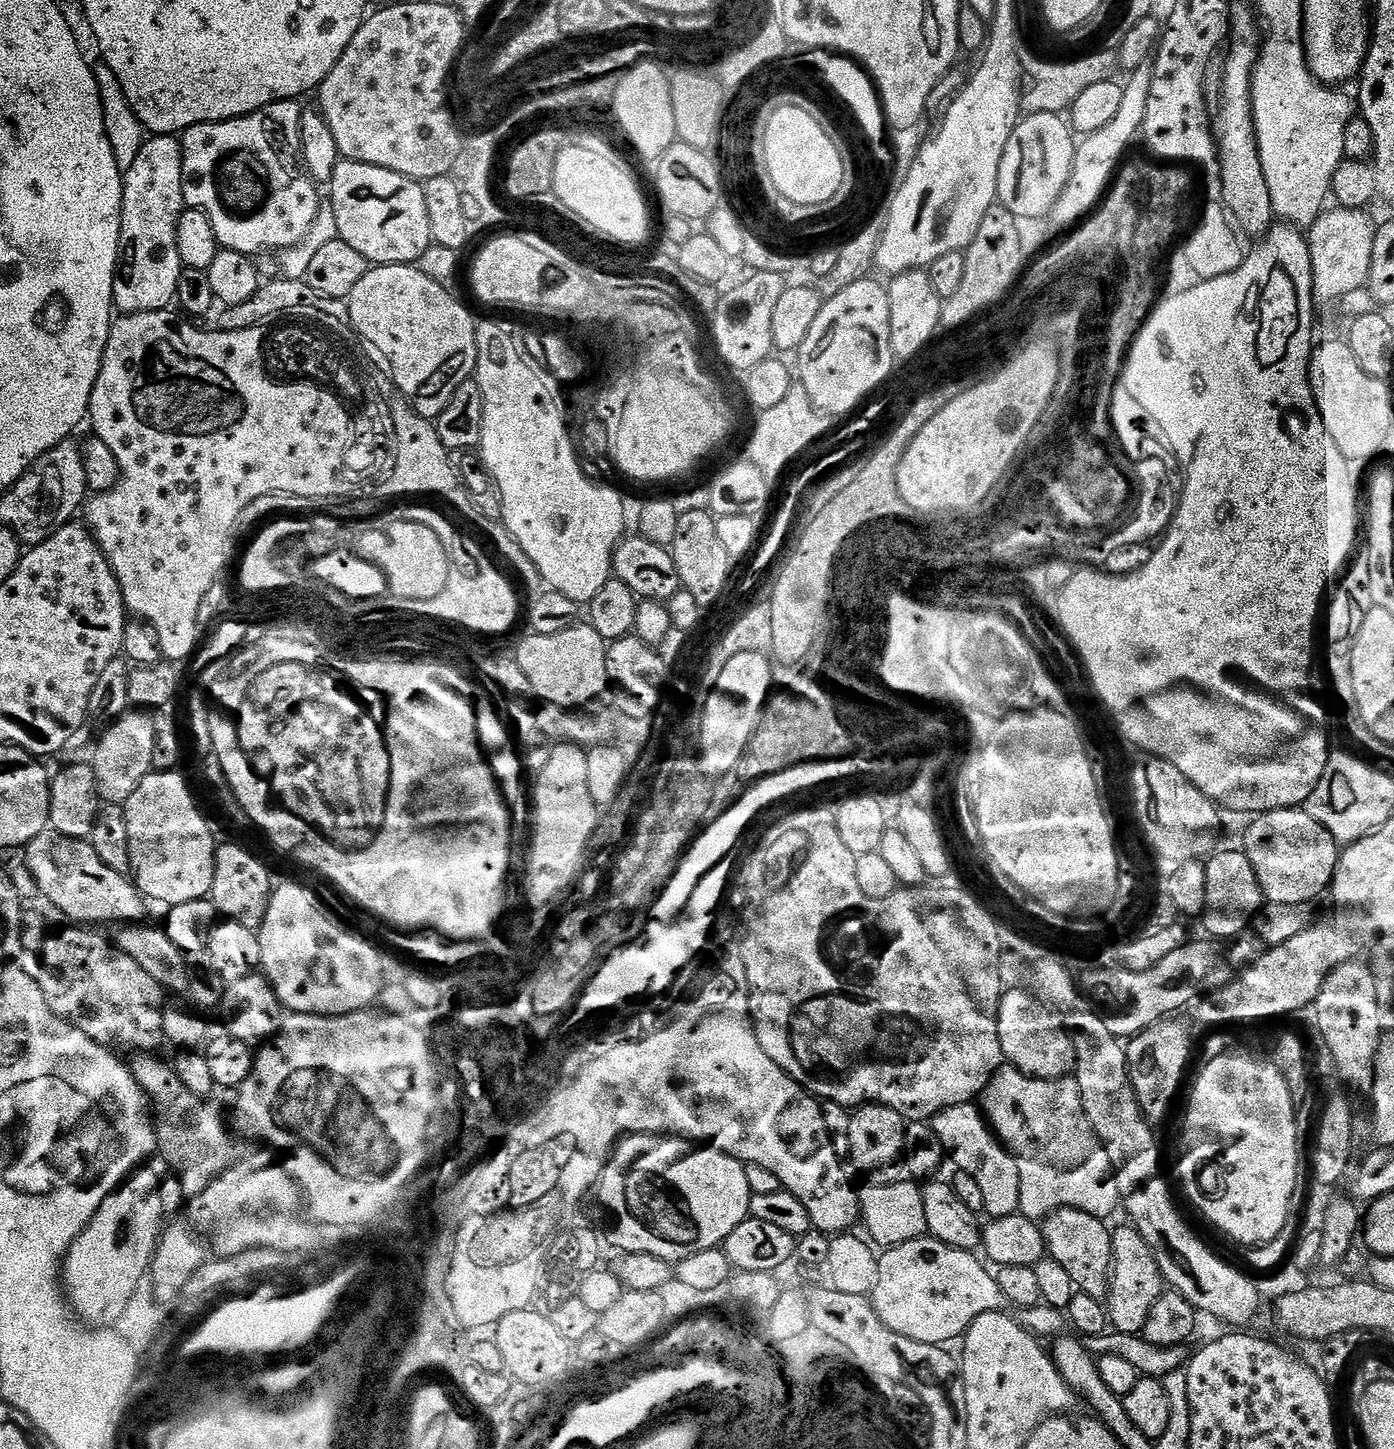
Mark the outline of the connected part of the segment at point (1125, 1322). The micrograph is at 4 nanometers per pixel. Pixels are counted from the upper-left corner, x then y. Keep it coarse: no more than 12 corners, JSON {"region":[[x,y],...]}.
{"region":[[1112,1232],[1108,1323],[1139,1336],[1166,1291],[1142,1234]]}

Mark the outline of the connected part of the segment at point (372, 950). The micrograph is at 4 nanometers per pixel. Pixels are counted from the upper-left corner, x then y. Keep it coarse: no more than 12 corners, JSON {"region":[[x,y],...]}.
{"region":[[300,884],[275,889],[260,968],[301,1016],[371,1009],[381,949]]}

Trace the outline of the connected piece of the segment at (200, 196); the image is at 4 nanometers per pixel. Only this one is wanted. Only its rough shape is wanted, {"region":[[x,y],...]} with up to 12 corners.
{"region":[[301,105],[182,133],[182,190],[216,243],[294,246],[322,197]]}

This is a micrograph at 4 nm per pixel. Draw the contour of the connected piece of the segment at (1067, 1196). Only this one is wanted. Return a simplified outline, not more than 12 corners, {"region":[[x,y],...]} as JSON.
{"region":[[1001,1067],[982,1111],[1019,1215],[1108,1218],[1121,1198],[1074,1078]]}

